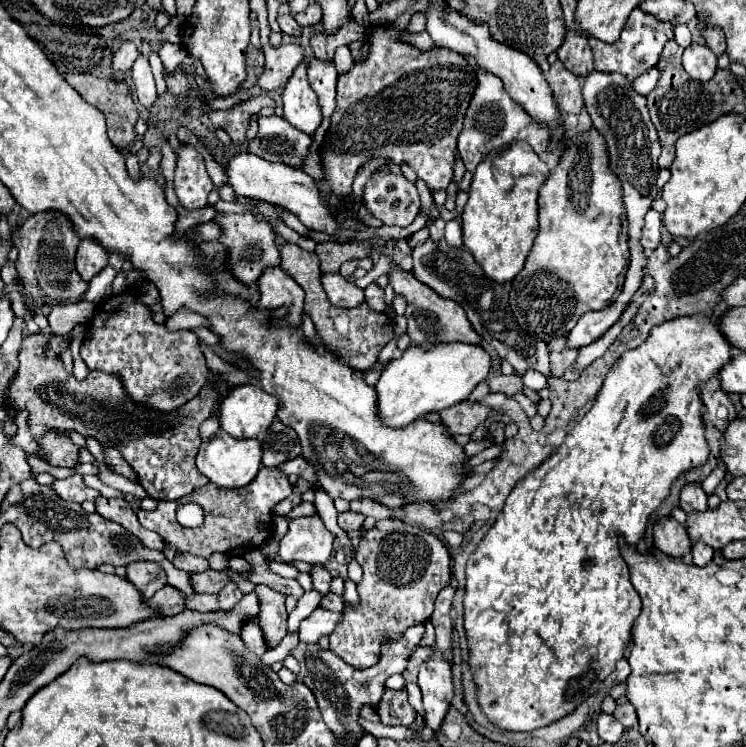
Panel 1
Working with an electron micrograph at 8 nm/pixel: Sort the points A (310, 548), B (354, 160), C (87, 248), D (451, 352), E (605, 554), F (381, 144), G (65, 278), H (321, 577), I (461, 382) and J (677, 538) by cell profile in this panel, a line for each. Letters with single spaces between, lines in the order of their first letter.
A
B F
C
D I
E
G
H
J

